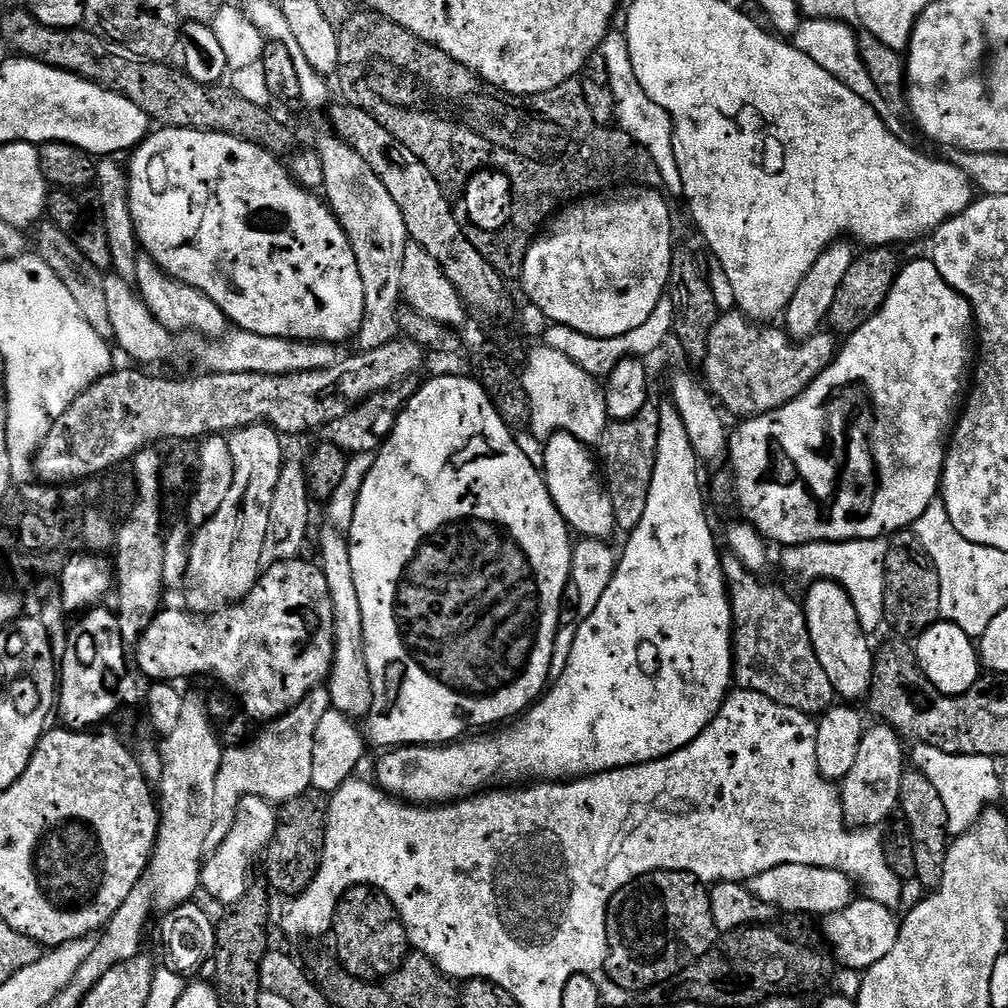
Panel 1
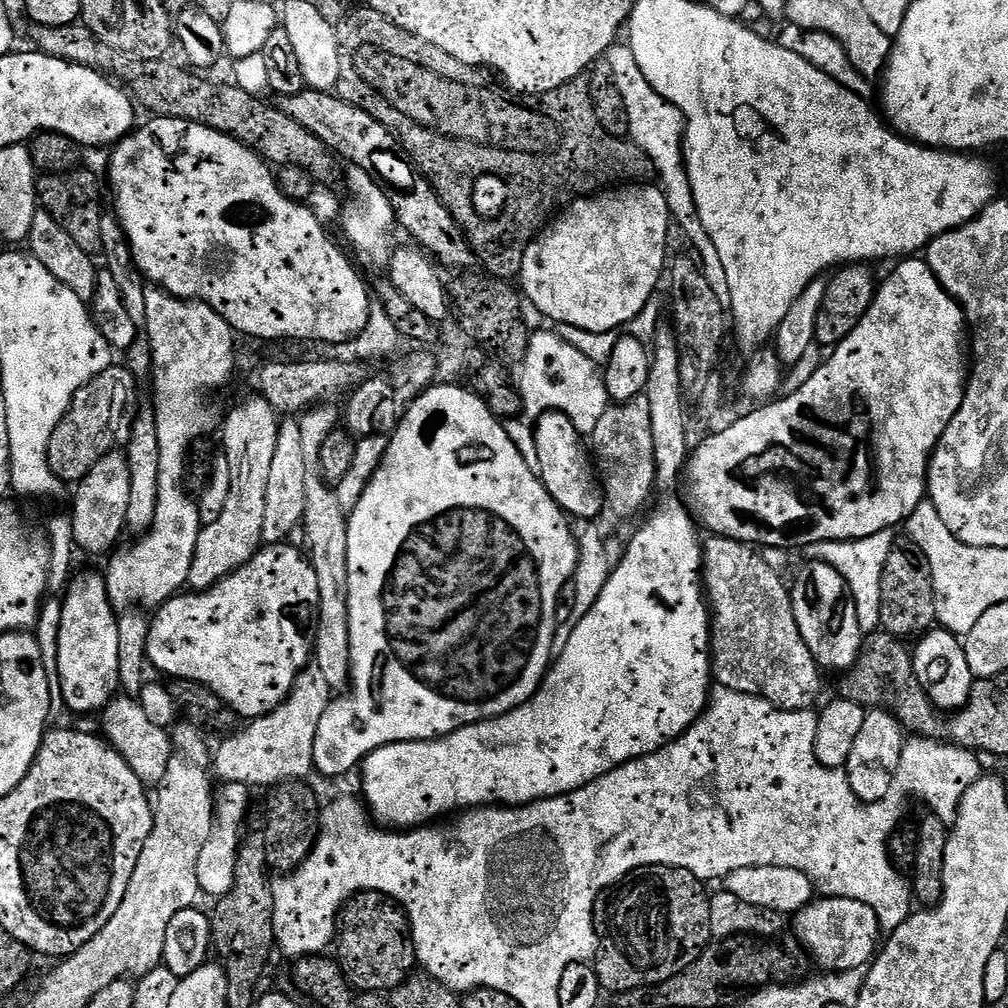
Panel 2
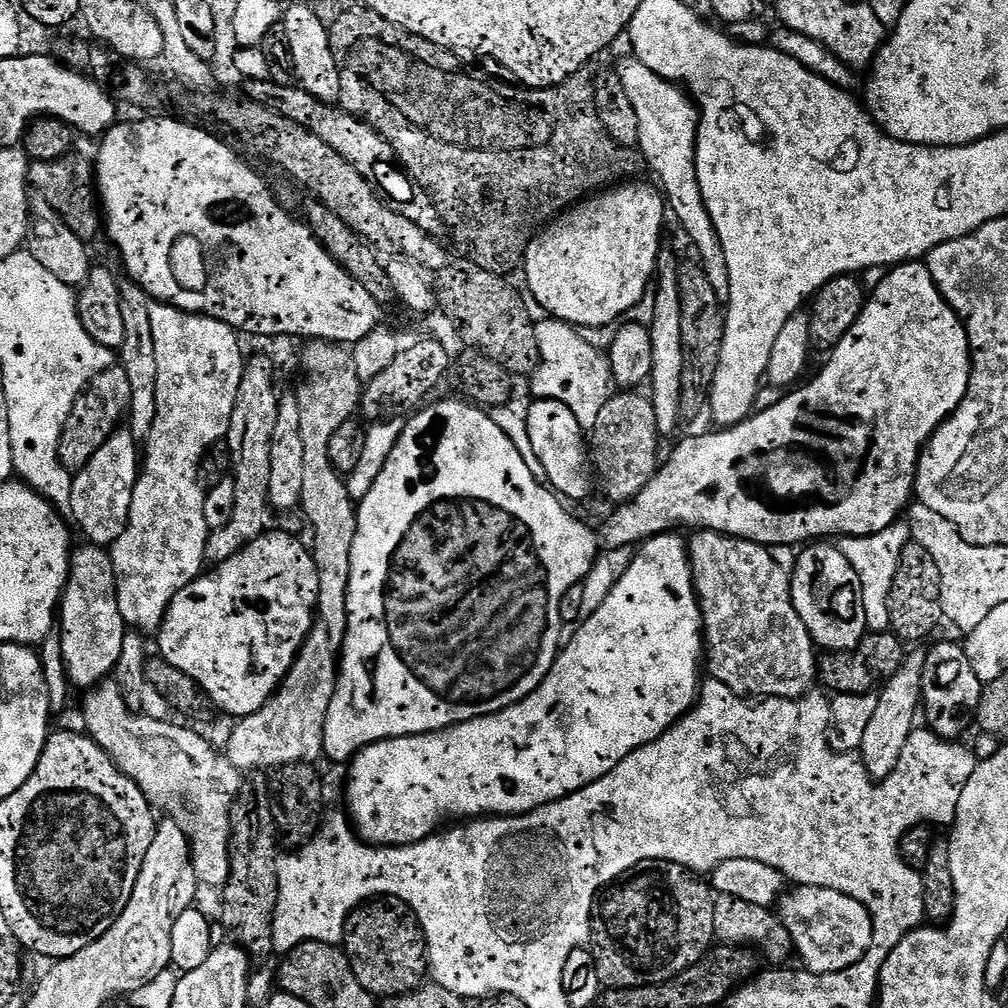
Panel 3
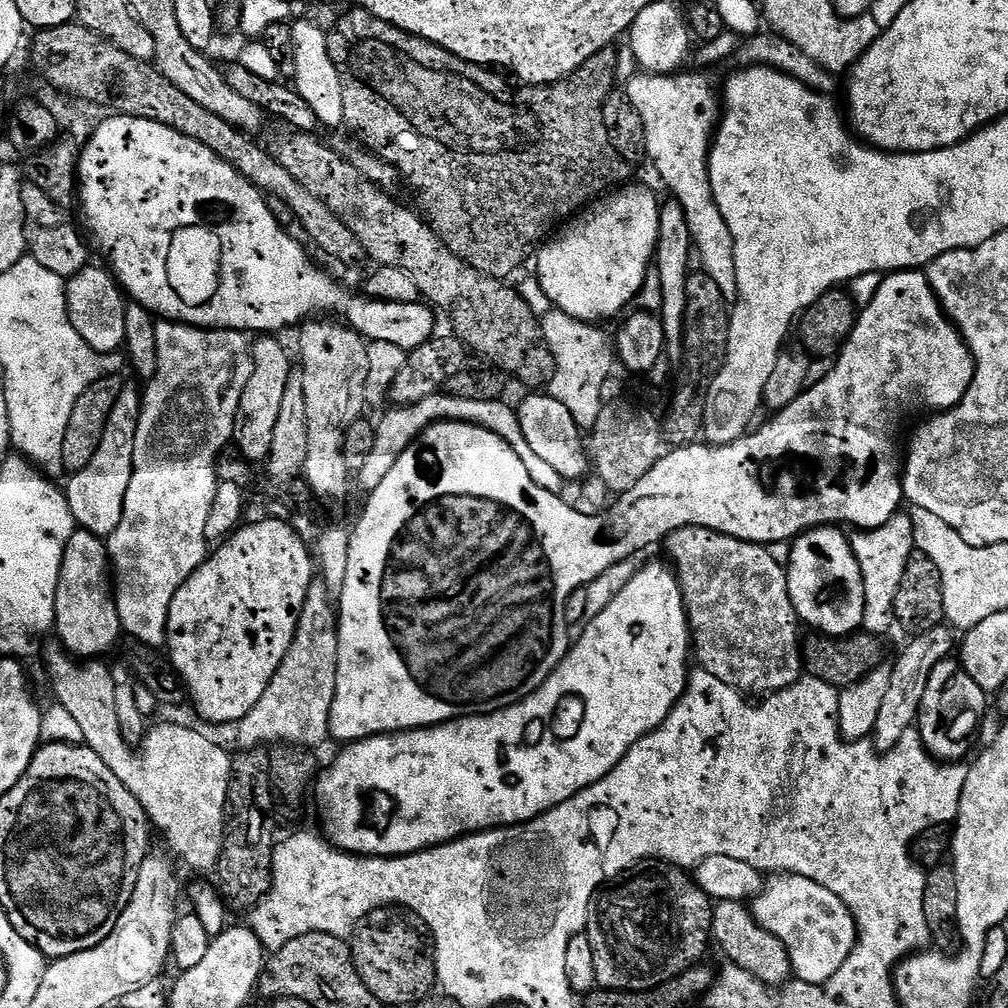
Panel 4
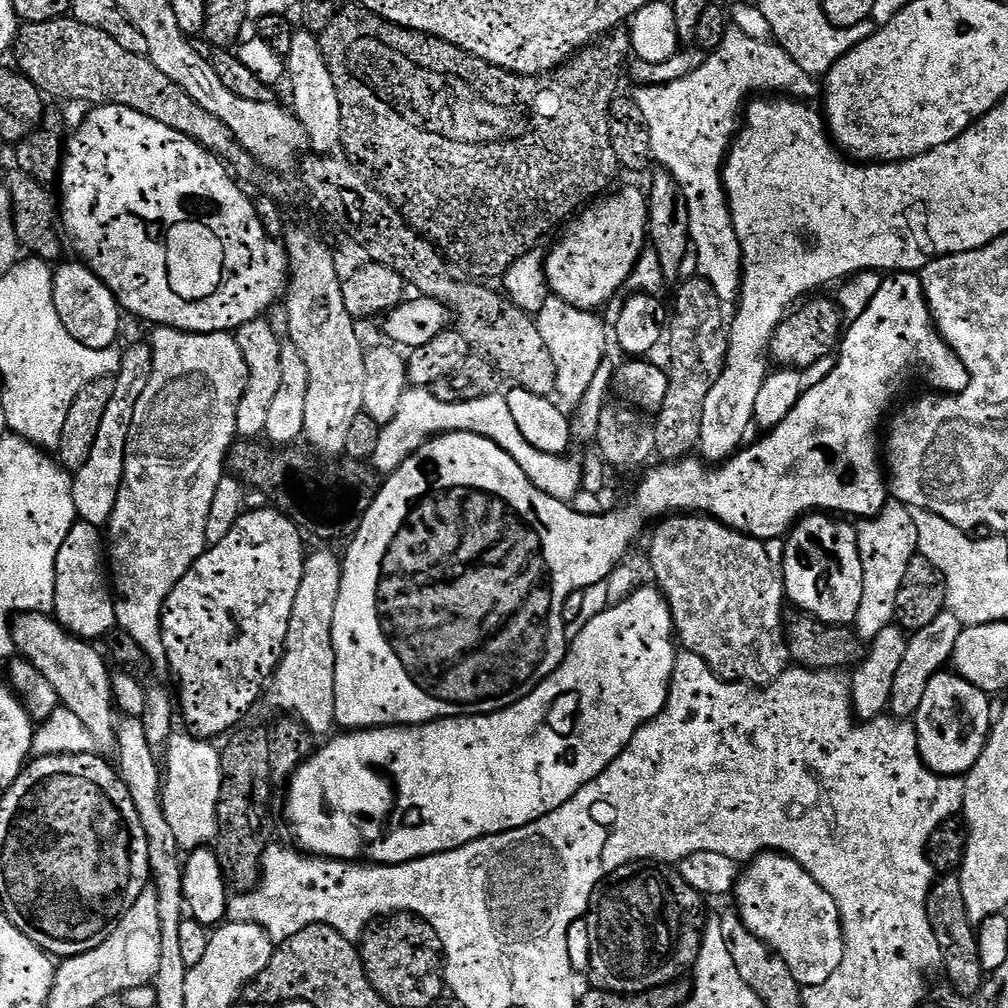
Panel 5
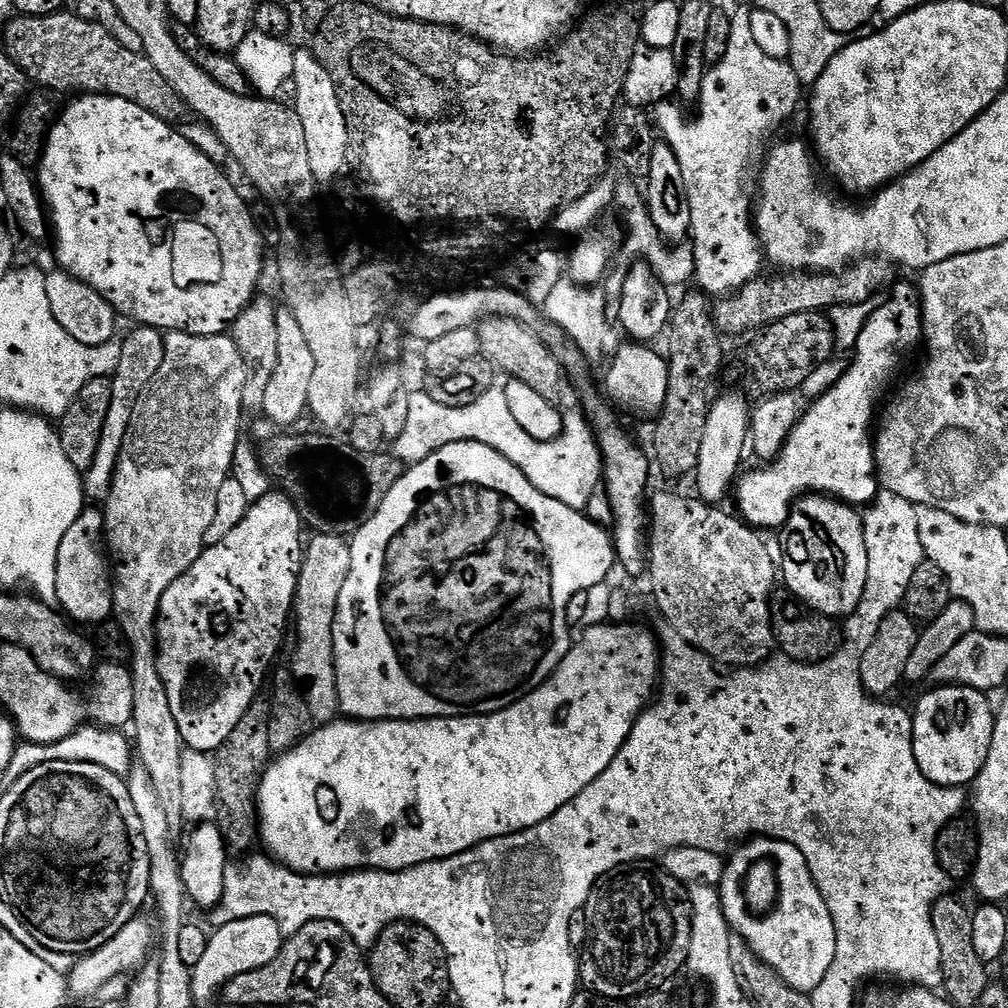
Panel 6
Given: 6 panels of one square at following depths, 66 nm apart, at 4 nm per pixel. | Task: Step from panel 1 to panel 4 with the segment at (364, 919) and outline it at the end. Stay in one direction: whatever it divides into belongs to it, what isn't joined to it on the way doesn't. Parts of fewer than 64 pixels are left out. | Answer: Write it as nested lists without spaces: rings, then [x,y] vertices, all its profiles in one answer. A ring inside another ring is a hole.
[[[399,906],[375,908],[357,927],[350,947],[358,978],[362,978],[366,990],[370,990],[370,994],[384,1005],[415,1006],[419,1000],[433,995],[438,984],[436,953],[428,926],[417,912]]]

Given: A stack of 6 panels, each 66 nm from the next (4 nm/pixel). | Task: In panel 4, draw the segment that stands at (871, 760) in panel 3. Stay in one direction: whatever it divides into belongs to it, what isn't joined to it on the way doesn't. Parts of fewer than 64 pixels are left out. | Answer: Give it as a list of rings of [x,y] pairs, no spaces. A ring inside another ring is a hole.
[[[948,626],[915,633],[909,639],[912,641],[901,650],[900,657],[894,660],[890,687],[886,698],[882,701],[874,733],[877,752],[881,754],[889,752],[898,744],[902,734],[906,734],[906,730],[910,730],[917,723],[922,698],[926,698],[926,682],[930,682],[930,674],[934,674],[934,666],[938,666],[938,662],[949,659],[953,655],[952,635],[954,635],[953,629]]]

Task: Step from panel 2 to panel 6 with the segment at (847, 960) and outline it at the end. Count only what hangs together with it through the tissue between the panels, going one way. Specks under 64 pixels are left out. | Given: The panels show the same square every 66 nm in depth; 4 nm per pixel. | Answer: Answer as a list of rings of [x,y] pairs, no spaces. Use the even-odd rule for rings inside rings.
[[[757,836],[741,843],[727,857],[718,889],[731,931],[748,943],[758,959],[770,965],[787,984],[794,986],[794,990],[810,994],[820,985],[822,978],[826,978],[826,970],[830,970],[830,962],[836,957],[834,918],[830,918],[830,910],[798,846],[785,840],[773,840],[771,836]]]

